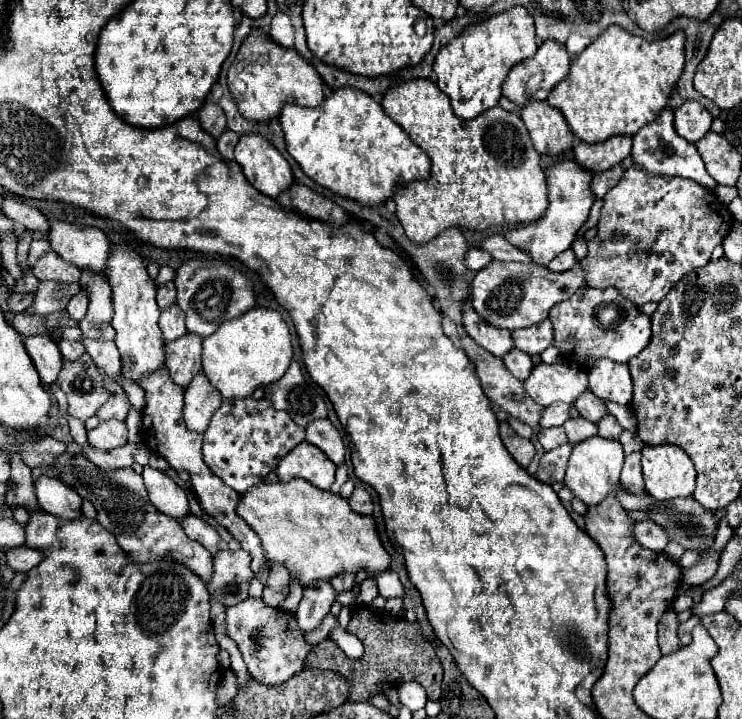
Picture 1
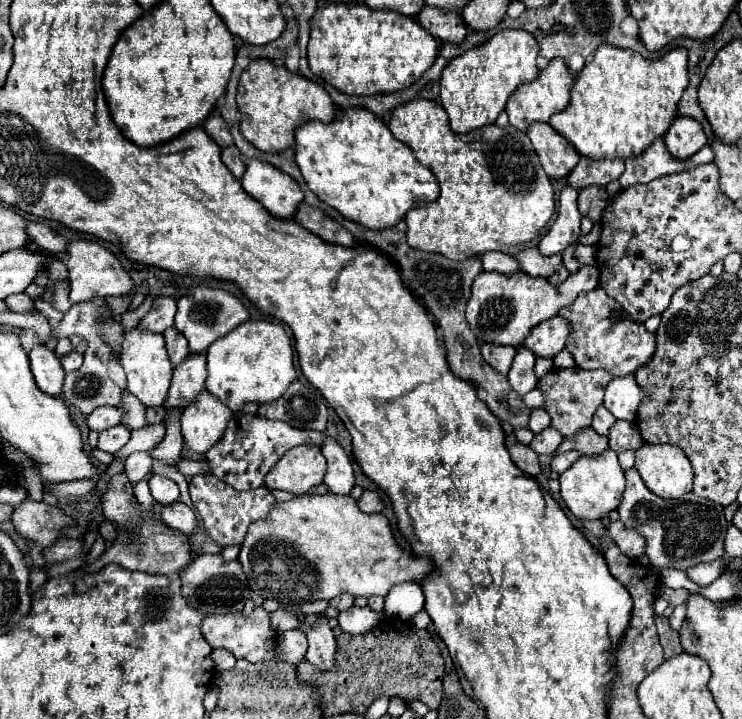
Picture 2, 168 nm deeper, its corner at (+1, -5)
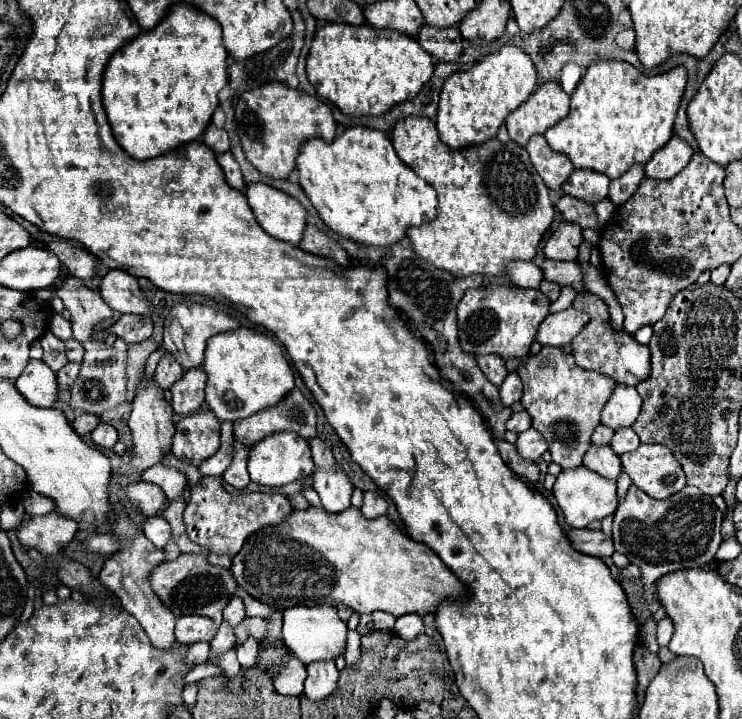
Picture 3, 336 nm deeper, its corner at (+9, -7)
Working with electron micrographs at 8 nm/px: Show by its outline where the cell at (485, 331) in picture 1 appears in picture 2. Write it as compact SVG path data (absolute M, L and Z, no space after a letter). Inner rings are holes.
M484 342L484 344L480 344L480 350L482 350L484 360L494 370L498 370L500 374L508 374L510 366L512 366L512 360L516 356L516 348L514 346L498 346L498 344Z

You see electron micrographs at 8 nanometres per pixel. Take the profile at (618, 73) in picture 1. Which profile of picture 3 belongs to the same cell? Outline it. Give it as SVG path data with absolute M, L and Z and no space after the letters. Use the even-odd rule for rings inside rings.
M598 58L592 62L572 94L570 114L544 136L554 152L566 154L576 168L620 178L634 164L646 164L672 138L674 118L684 96L686 70L682 66L658 76L646 76L628 62Z

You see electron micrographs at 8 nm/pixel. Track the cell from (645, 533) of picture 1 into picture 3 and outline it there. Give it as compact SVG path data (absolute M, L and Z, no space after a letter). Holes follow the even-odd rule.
M568 530L566 532L572 548L576 548L582 554L590 554L590 556L598 556L598 558L606 558L612 556L614 552L614 544L610 538L606 538L600 530Z

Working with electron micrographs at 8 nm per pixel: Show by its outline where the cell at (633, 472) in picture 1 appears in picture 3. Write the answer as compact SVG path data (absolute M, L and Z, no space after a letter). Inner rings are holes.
M630 486L622 504L614 514L614 548L624 554L632 564L642 570L642 600L644 604L656 612L660 602L654 598L654 584L660 576L706 566L714 560L714 554L722 542L720 536L722 512L714 504L714 500L694 486L686 486L682 492L668 496L666 500L654 500L638 486Z

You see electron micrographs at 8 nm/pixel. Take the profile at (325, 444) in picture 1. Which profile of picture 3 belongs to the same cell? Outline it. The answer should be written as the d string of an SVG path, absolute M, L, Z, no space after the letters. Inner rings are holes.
M316 470L314 472L314 490L320 494L322 508L330 514L344 512L350 508L350 496L354 486L342 470Z

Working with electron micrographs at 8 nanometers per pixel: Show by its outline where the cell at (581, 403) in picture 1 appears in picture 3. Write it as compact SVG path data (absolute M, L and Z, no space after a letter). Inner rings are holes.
M600 424L600 426L594 430L594 440L592 440L592 444L598 444L598 446L610 446L612 436L614 436L614 430L612 430L612 428L606 428L604 424Z

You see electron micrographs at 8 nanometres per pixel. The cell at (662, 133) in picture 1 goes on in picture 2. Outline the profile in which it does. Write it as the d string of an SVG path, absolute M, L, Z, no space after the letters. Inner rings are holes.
M658 138L642 154L626 158L626 170L618 178L618 182L622 184L622 188L634 186L634 184L646 184L646 182L652 182L652 180L668 176L668 174L688 172L688 170L708 164L712 160L714 160L714 154L708 146L704 146L702 150L698 150L694 156L690 156L686 160L678 160L668 152L664 138Z

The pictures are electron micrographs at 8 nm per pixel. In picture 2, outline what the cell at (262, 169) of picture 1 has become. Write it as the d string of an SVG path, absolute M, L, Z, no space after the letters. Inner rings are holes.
M250 158L242 176L242 188L278 218L292 218L304 194L298 182L270 162Z

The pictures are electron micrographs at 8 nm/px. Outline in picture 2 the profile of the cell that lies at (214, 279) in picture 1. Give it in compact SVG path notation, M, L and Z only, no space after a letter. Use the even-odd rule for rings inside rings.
M200 286L192 294L182 296L178 300L178 312L176 312L174 326L186 336L190 352L206 352L206 348L214 340L226 336L230 330L234 330L236 326L240 326L246 320L248 320L248 310L234 294L220 290L220 288Z

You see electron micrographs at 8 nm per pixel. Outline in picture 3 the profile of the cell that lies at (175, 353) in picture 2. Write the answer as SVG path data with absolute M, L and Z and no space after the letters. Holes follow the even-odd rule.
M162 356L156 368L156 376L154 380L158 382L158 386L162 390L170 390L174 382L178 382L184 374L184 368L180 364L174 364L174 360L170 360L170 356Z

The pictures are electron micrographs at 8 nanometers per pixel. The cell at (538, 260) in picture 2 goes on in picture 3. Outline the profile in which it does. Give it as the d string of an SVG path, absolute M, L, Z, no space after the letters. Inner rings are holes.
M544 260L542 270L544 270L544 278L550 282L556 282L560 286L570 286L576 292L588 292L584 286L584 274L578 262Z

